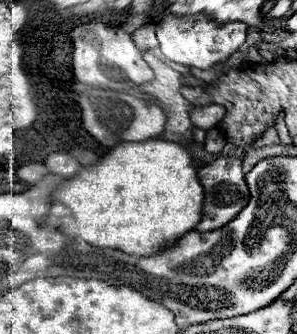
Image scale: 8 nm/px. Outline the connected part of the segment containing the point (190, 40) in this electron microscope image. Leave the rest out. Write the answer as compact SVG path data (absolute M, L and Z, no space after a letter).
M165 16L163 22L157 24L157 40L161 44L161 52L165 58L191 66L191 68L203 68L209 70L217 64L227 62L227 58L237 52L243 44L245 44L245 32L247 26L245 24L219 24L217 20L207 20L207 16Z

